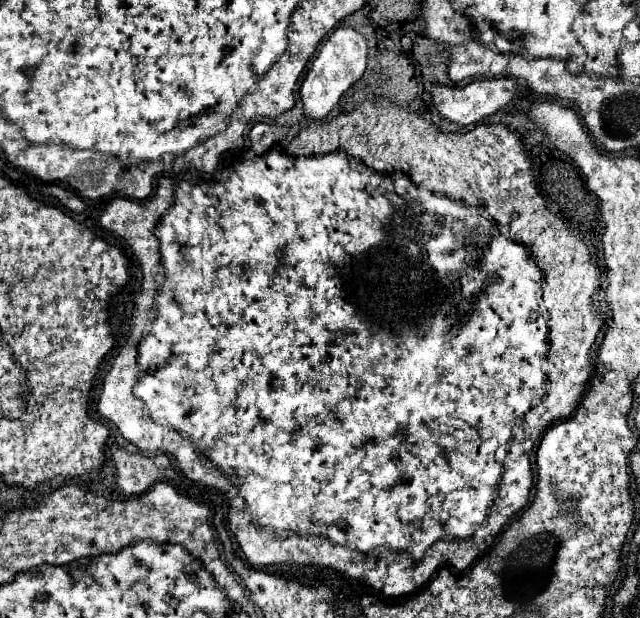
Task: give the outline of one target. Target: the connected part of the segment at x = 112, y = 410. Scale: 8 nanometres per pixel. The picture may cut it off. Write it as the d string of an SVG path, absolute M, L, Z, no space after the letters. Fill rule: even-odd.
M378 98L376 102L358 104L354 110L344 112L344 114L338 114L336 118L332 118L332 120L328 120L328 122L316 120L316 122L310 122L310 124L306 124L306 126L302 126L302 124L294 124L294 126L274 126L274 124L266 124L266 122L254 124L252 130L250 130L250 150L252 150L254 154L262 154L262 156L256 156L256 158L252 158L252 160L234 164L234 172L232 172L234 182L230 182L230 180L228 180L228 182L202 182L196 184L196 186L192 186L190 192L182 192L178 186L178 181L174 178L162 176L159 179L160 183L157 184L158 188L156 192L153 196L150 196L150 198L146 198L146 200L114 198L114 200L108 204L108 208L102 212L102 216L100 216L100 226L106 228L106 230L110 230L110 232L114 232L114 234L118 234L118 236L122 236L122 238L130 244L134 256L138 258L140 268L142 268L142 290L135 296L134 314L132 314L130 334L128 334L128 338L126 338L126 344L120 349L118 358L114 360L112 370L110 370L110 372L106 374L106 378L104 378L102 392L100 392L100 400L98 400L98 412L100 412L106 420L114 422L114 424L118 426L118 430L122 432L122 436L124 436L128 442L132 442L136 448L140 448L140 450L144 450L144 452L164 452L164 454L174 456L176 462L178 462L178 468L180 468L190 480L200 482L200 484L204 484L204 486L212 486L212 488L224 492L224 494L228 496L228 502L230 502L230 514L228 514L228 518L230 518L230 528L232 528L232 532L234 532L234 536L236 540L238 540L238 544L240 544L240 548L242 548L246 560L250 562L250 566L254 566L254 568L260 568L260 566L282 566L282 568L292 570L292 572L296 572L296 574L304 574L304 568L308 568L308 566L312 566L312 568L316 568L316 570L330 568L330 570L336 570L336 572L340 572L340 574L346 574L346 576L352 578L352 580L360 580L360 582L368 584L370 588L382 592L386 598L398 598L398 596L412 594L412 592L420 590L422 586L426 586L426 584L434 578L434 574L436 574L440 568L450 568L452 572L464 572L466 568L470 568L470 564L476 560L476 556L480 556L482 552L486 552L486 550L494 544L496 536L504 530L504 526L510 522L510 518L512 518L514 514L518 514L522 508L526 508L528 496L530 496L530 488L532 488L532 464L530 464L530 458L532 458L534 446L536 446L536 442L542 438L542 434L544 434L550 426L554 426L556 422L568 418L568 416L574 412L578 400L582 398L582 392L584 392L584 388L586 388L586 382L588 382L588 378L590 378L590 374L592 374L592 370L594 370L592 348L594 348L594 342L596 342L596 334L598 334L600 326L604 324L604 318L602 318L602 312L594 306L592 294L596 292L596 288L598 288L598 284L600 284L602 270L598 268L595 257L592 257L592 252L590 248L586 246L586 242L584 242L580 236L576 236L576 234L564 224L564 220L562 220L558 214L552 214L552 212L548 210L546 198L538 192L538 188L534 188L534 186L530 184L530 186L524 186L524 194L504 194L504 138L506 138L506 136L514 136L514 134L512 134L512 130L510 130L508 126L504 126L504 124L480 124L480 126L476 126L474 130L470 130L470 132L466 132L466 134L460 134L460 132L442 132L440 128L432 126L428 120L424 120L424 118L420 118L420 116L416 116L416 114L410 114L408 110L404 110L404 108L396 106L396 104L392 104L388 98ZM380 172L404 172L404 174L410 174L412 180L410 180L408 176L404 176L404 174L396 176L396 174L380 174ZM498 224L510 226L510 234L512 234L512 238L514 238L516 242L510 240L510 238L506 238L506 236L500 232L500 226L498 226ZM384 550L392 550L392 552L396 552L396 554L398 554L398 552L406 552L406 554L410 554L414 560L420 560L422 556L424 556L424 558L422 558L422 560L416 564L416 568L414 568L414 560L410 560L410 558L406 558L406 556L394 556L394 558L390 560L390 564L384 562L384 558L378 560L378 558L364 556L364 554L380 554L380 552L384 552Z

